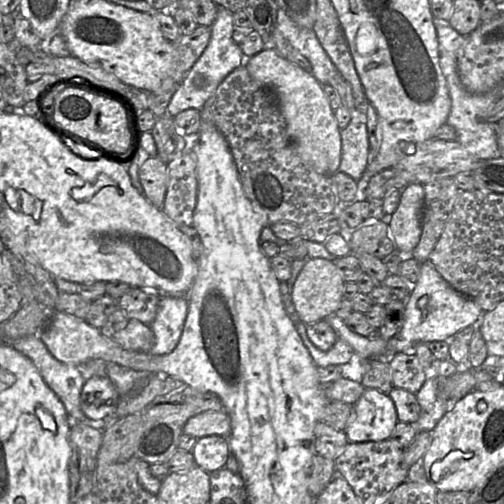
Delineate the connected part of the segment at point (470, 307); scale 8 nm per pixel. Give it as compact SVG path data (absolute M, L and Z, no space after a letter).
M432 262L421 263L418 280L405 300L405 319L399 333L387 340L387 354L405 353L418 343L444 341L460 330L475 324L483 315L481 308L470 298L457 292L436 270Z

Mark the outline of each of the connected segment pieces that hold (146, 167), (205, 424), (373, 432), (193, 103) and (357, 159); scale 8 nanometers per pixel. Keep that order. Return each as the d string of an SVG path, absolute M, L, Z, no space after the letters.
M149 157L140 165L138 175L146 199L161 207L168 183L167 163L159 157Z
M224 409L194 415L187 420L183 429L184 433L196 439L209 435L228 437L230 431L231 419Z
M366 388L352 405L344 432L350 443L384 441L390 438L397 422L396 409L388 394Z
M218 7L216 19L210 27L211 37L207 47L183 77L171 97L166 112L170 116L174 117L181 111L191 108L201 110L227 75L244 65L246 58L232 38L235 28L233 13L224 7Z
M353 117L351 122L340 130L340 136L341 161L338 171L358 182L368 165L369 140L365 122Z

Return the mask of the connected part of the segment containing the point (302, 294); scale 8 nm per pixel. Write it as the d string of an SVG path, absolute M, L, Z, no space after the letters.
M309 258L291 290L300 321L309 325L335 314L343 299L344 283L333 261Z

